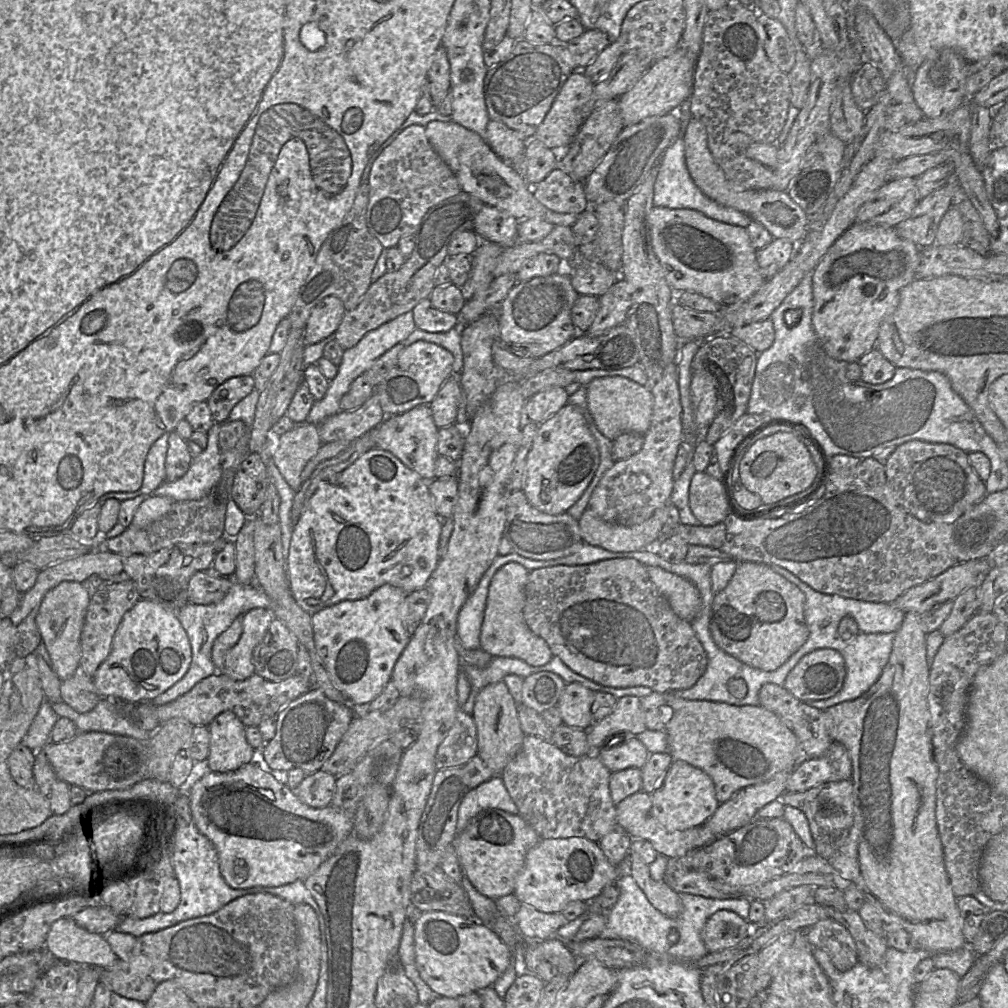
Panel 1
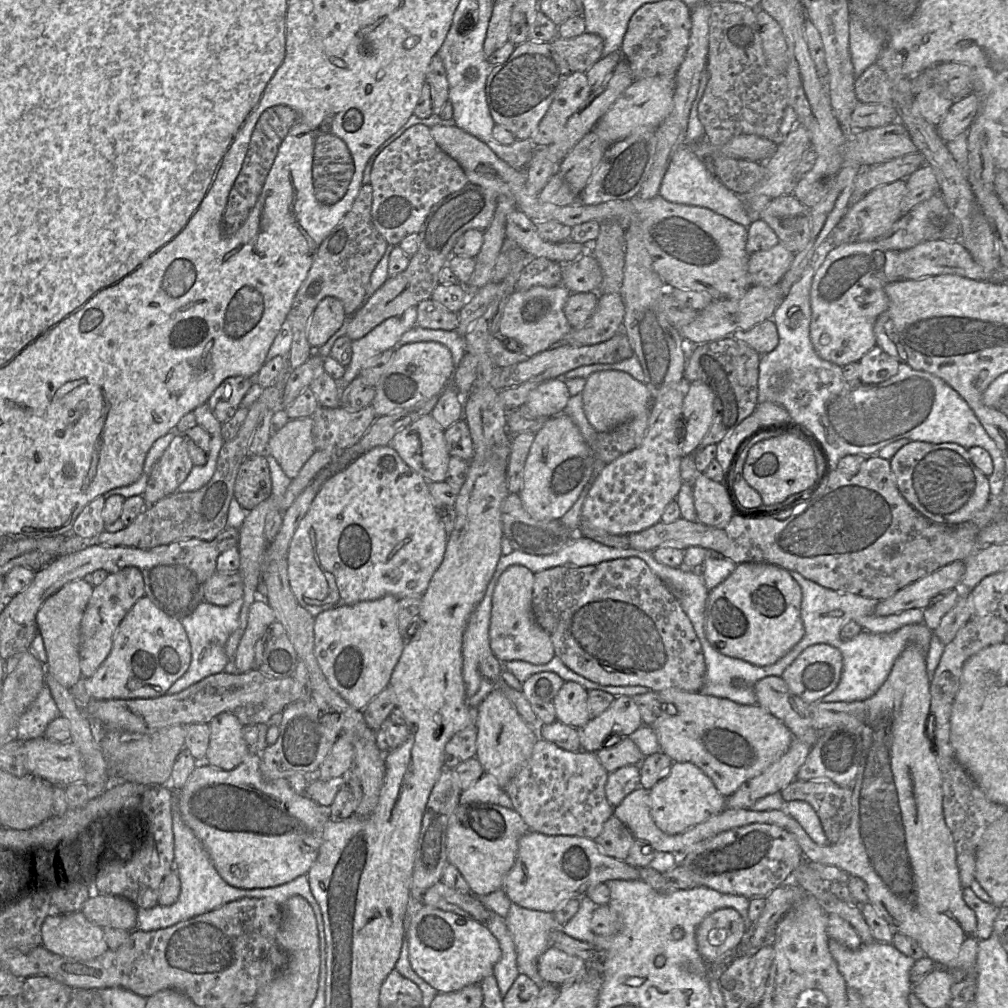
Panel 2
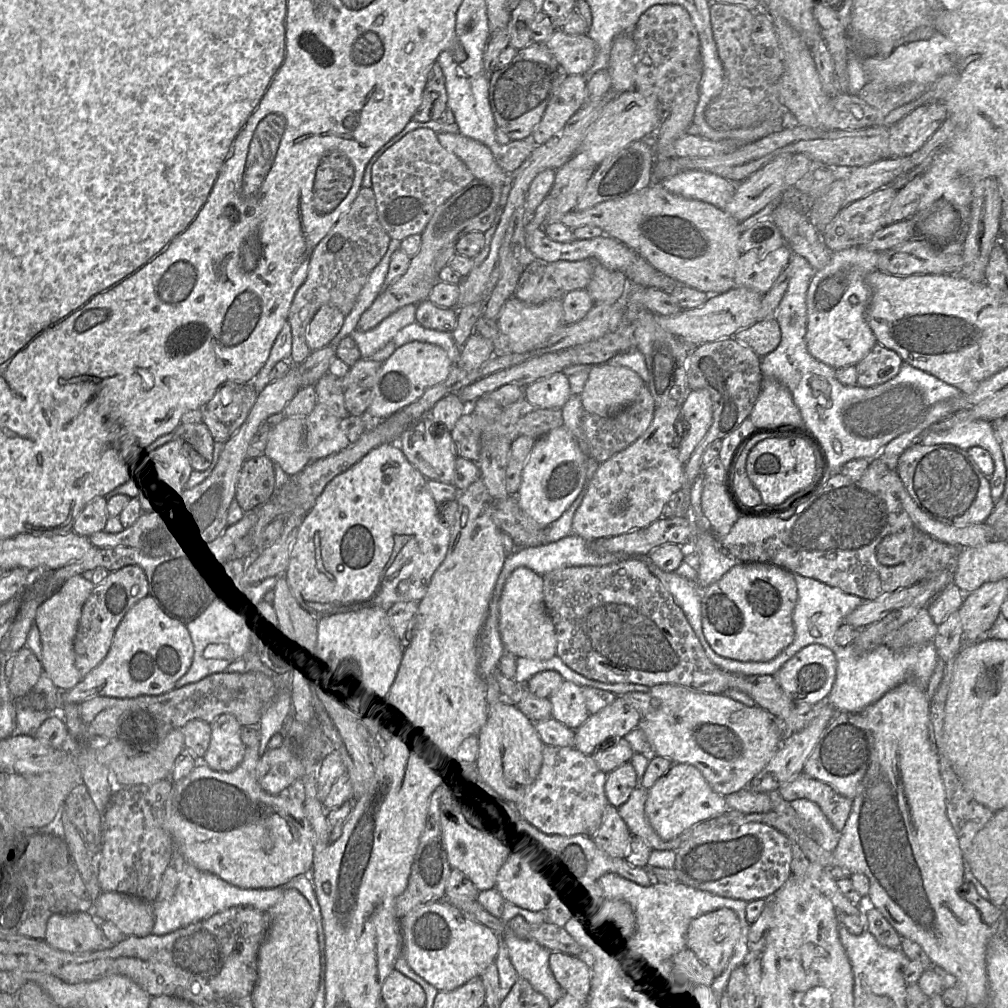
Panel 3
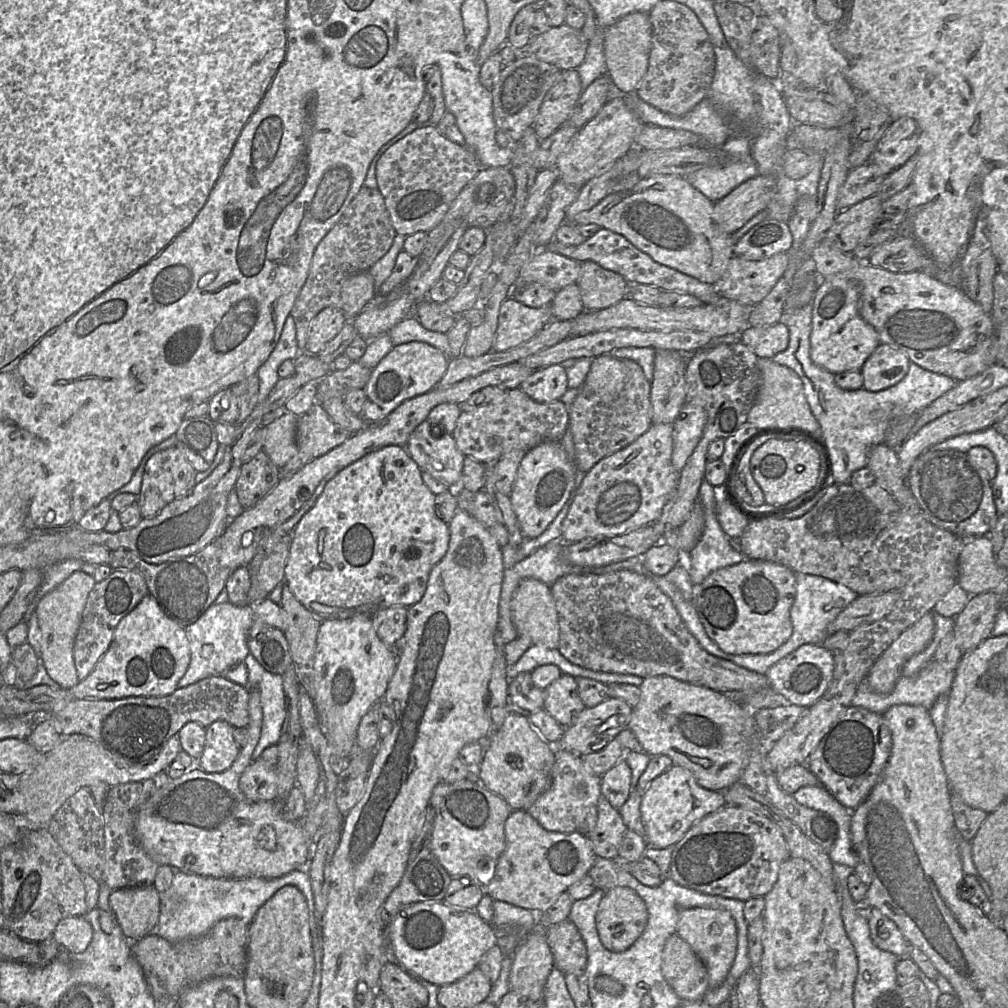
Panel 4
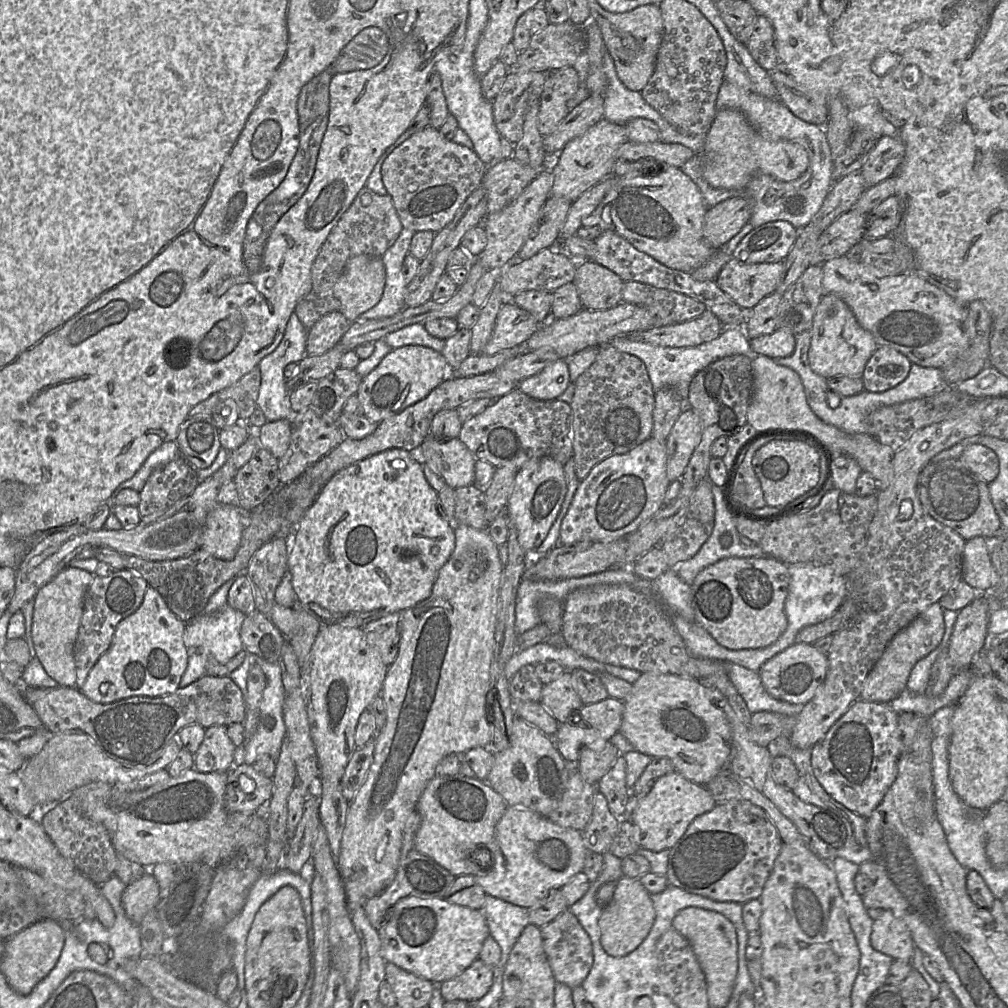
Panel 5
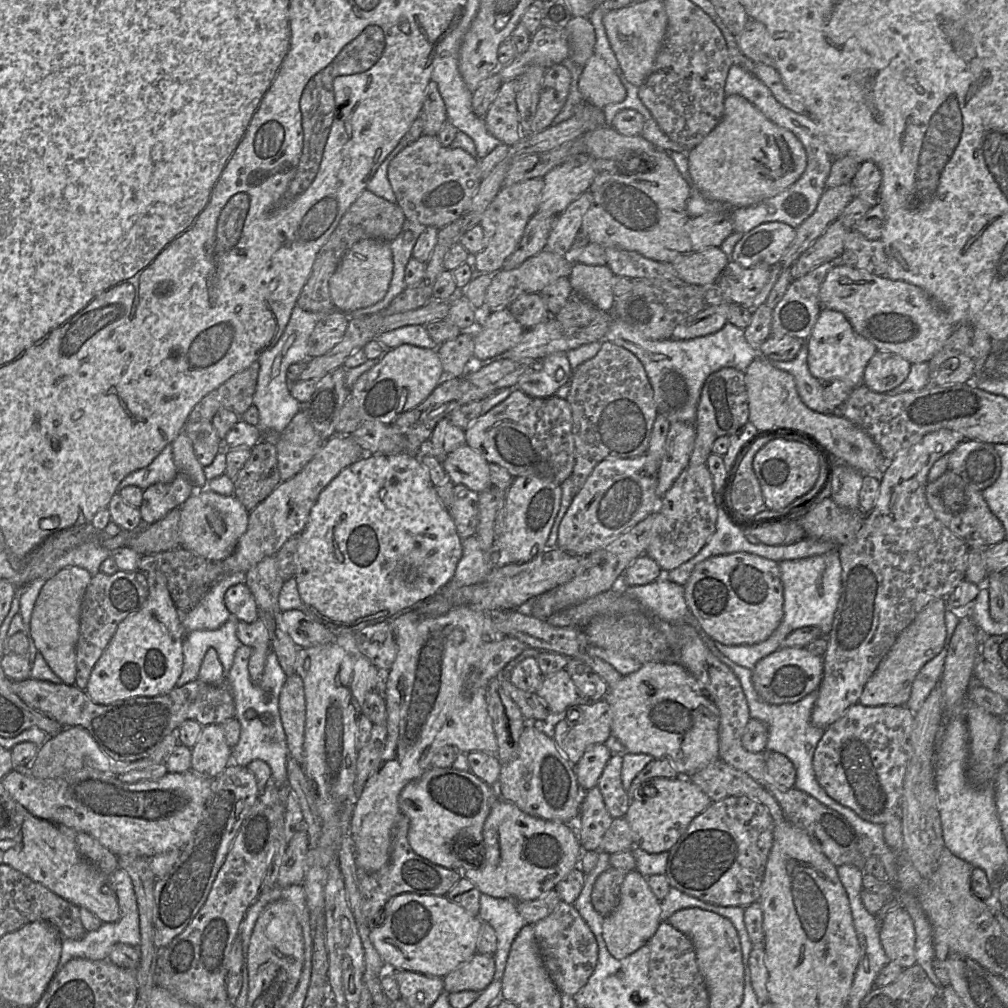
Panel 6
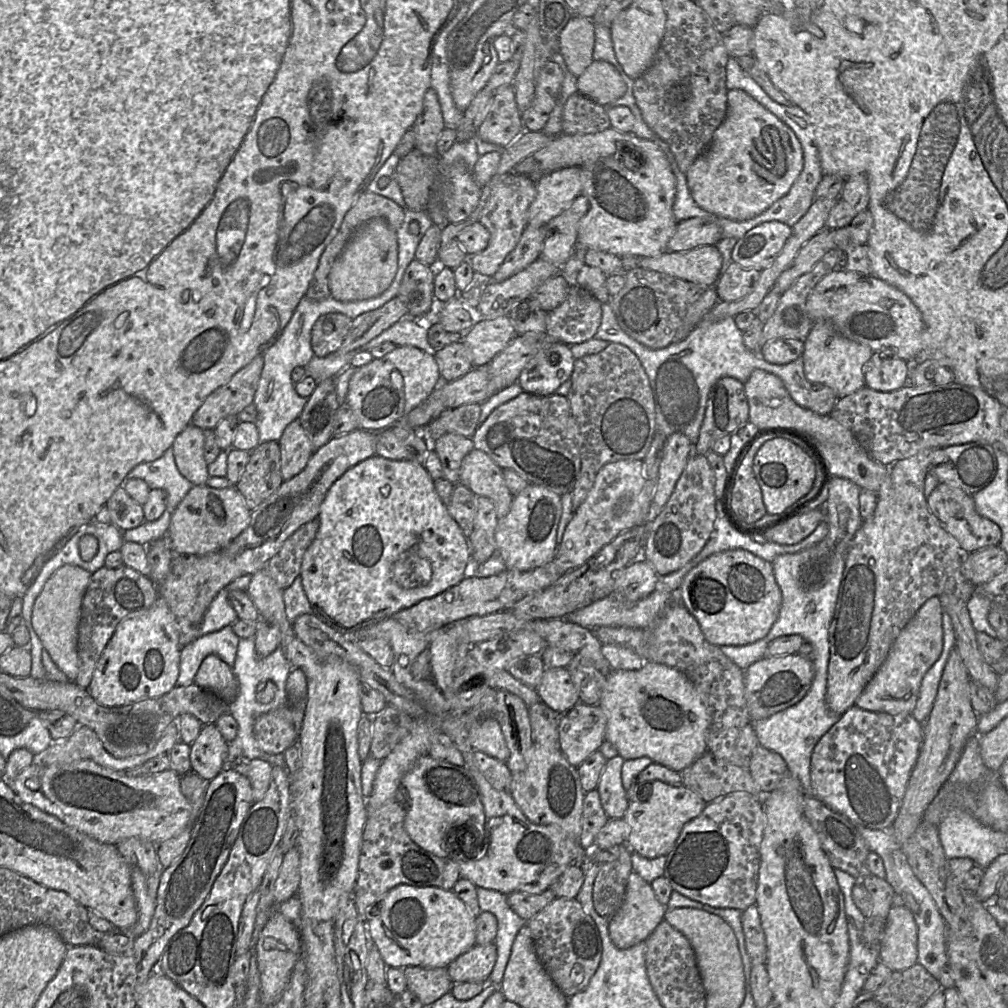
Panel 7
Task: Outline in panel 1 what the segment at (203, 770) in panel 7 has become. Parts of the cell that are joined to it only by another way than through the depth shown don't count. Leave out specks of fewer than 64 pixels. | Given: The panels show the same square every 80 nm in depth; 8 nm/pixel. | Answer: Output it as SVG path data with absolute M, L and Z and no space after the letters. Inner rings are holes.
M232 711L219 714L208 728L210 751L207 761L211 771L233 771L258 757L259 751L246 739L246 726Z

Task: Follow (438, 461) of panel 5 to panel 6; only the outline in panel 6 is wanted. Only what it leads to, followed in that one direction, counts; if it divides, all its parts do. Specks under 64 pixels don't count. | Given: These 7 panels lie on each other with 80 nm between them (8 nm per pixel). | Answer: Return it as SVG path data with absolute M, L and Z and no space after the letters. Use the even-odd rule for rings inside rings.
M467 444L449 453L442 460L442 466L454 485L462 484L477 493L492 486L489 463Z

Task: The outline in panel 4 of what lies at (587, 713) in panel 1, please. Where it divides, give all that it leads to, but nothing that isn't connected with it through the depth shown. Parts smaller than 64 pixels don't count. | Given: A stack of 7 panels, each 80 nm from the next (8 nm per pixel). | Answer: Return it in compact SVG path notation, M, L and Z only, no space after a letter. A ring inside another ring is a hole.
M564 675L544 690L544 710L562 727L573 724L576 717L585 709L575 678Z

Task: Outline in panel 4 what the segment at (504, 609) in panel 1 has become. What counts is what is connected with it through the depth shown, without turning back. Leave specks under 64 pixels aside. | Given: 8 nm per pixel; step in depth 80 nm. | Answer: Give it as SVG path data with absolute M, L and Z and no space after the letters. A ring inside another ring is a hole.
M523 579L511 599L510 610L518 637L528 637L532 645L558 647L558 615L549 586L536 579Z

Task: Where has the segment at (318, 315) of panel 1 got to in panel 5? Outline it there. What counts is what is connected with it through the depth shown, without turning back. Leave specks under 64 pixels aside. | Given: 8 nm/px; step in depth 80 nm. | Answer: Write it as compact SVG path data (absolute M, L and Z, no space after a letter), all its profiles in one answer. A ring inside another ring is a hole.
M340 312L321 317L308 331L306 354L318 356L334 348L347 332L351 322Z

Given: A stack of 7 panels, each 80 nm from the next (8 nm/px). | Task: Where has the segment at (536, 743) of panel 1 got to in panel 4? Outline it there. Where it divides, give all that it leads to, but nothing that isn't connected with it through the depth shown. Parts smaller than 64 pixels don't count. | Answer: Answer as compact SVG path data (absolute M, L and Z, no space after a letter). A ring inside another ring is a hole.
M555 748L555 762L549 788L527 809L538 824L549 832L578 833L585 837L593 831L598 818L601 776L590 771L580 755Z

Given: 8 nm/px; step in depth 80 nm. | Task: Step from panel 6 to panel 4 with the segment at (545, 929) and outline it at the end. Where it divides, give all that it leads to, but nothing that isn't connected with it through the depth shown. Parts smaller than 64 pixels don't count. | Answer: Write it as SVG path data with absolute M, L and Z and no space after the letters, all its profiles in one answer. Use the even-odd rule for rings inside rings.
M566 919L548 927L546 941L553 955L555 969L564 975L585 973L587 949L573 922Z

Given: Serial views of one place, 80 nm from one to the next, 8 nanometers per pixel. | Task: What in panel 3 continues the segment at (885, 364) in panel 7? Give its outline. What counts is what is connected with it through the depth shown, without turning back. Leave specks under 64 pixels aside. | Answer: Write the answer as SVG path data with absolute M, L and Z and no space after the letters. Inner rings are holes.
M876 343L870 352L857 365L857 384L872 387L894 378L903 363L899 354Z

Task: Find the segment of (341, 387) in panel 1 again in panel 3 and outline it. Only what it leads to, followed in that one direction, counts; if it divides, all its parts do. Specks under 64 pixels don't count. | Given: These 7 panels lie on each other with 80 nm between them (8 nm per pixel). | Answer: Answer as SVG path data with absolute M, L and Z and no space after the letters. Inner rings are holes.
M409 304L400 308L369 331L363 332L355 328L351 337L358 345L361 358L370 359L390 341L393 341L401 329L415 322L417 306Z

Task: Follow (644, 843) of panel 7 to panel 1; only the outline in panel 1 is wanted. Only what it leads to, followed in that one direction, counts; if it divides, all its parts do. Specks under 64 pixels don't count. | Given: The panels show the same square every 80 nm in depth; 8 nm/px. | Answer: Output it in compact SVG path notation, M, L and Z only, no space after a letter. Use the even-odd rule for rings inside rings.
M674 760L658 787L651 794L652 814L666 830L684 831L702 826L717 810L715 784L711 777L699 768L682 760Z

